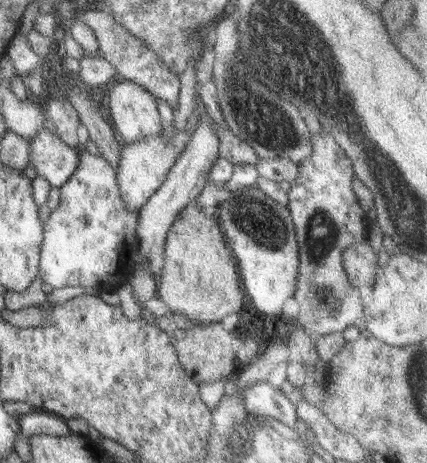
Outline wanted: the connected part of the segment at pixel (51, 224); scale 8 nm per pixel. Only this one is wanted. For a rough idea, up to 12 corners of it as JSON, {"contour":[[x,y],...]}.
{"contour":[[79,152],[45,224],[39,275],[53,289],[116,290],[139,210],[116,169]]}

